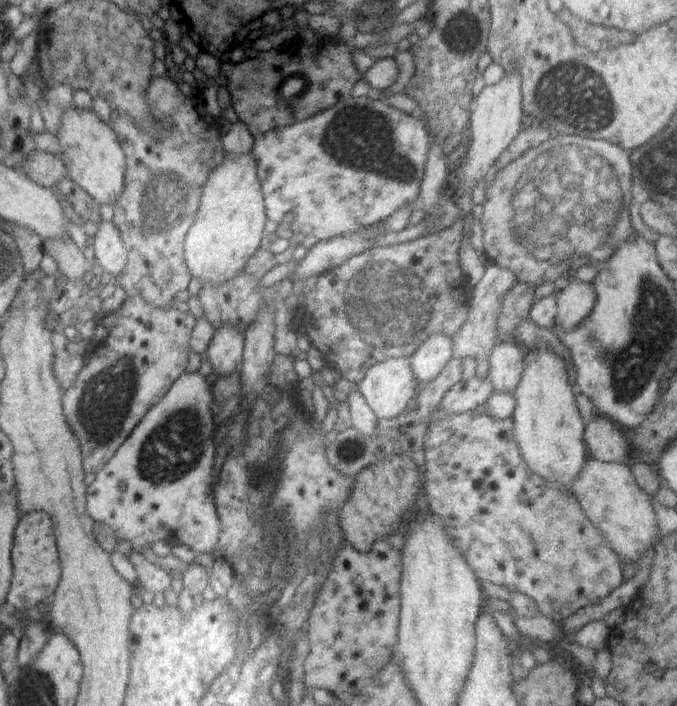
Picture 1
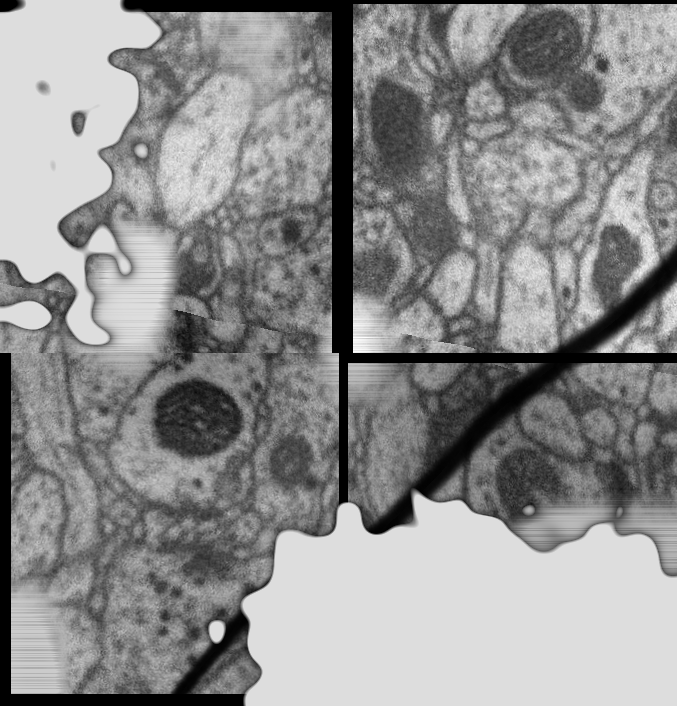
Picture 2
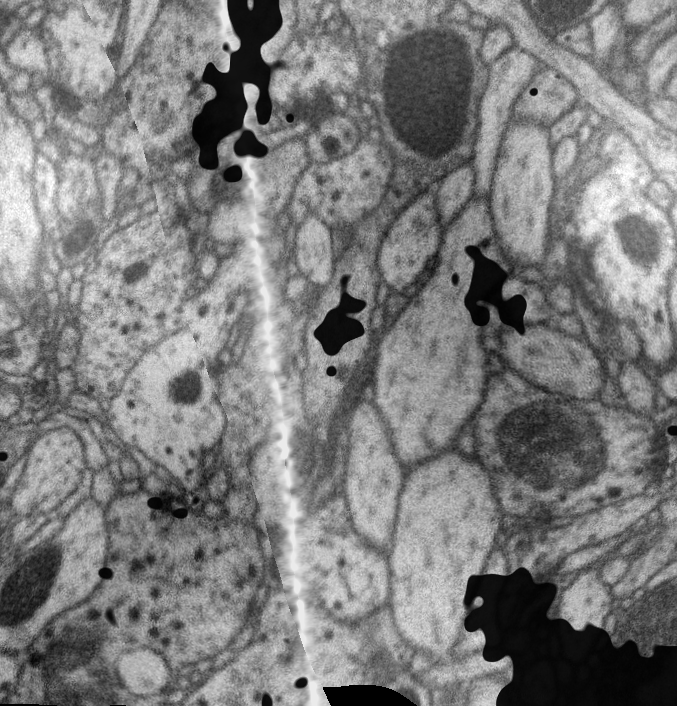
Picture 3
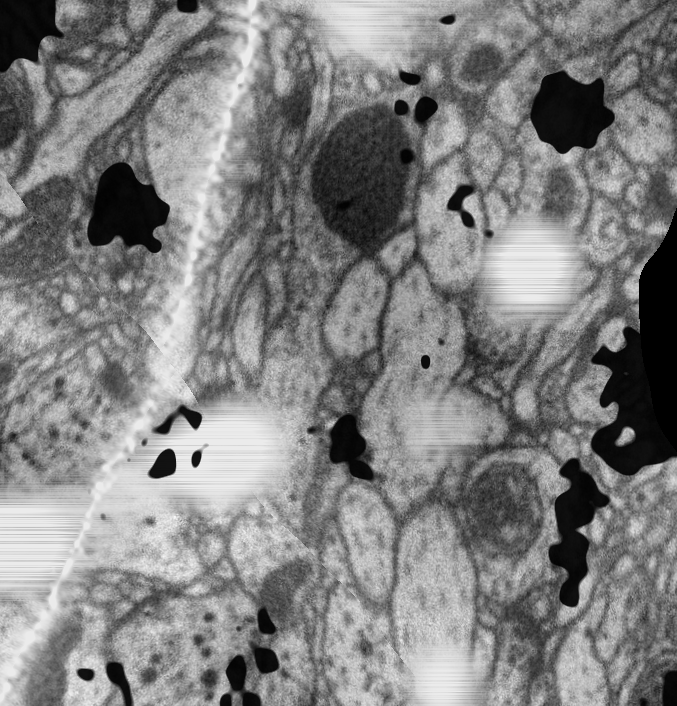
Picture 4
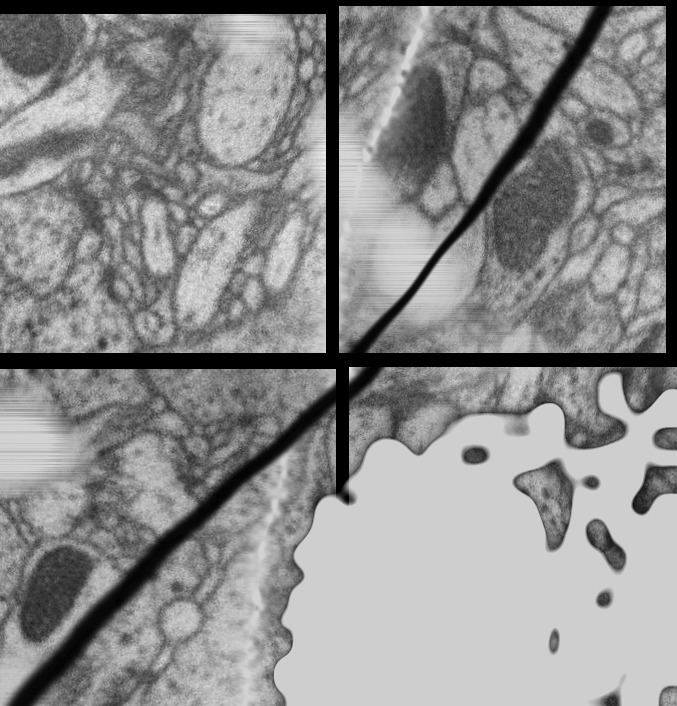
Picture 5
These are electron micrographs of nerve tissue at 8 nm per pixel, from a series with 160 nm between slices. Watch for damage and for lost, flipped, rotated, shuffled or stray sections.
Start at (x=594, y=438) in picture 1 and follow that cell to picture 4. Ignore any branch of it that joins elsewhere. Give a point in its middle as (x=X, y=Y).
(x=562, y=444)

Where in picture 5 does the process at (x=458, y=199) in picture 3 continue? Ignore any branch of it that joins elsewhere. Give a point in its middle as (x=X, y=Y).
(x=437, y=193)

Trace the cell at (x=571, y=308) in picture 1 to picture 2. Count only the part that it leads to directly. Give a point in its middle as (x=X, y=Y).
(x=565, y=260)

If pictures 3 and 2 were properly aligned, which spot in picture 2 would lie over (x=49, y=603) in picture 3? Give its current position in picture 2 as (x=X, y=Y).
(x=72, y=654)

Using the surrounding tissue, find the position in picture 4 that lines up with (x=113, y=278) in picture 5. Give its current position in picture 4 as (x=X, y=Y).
(x=116, y=370)

